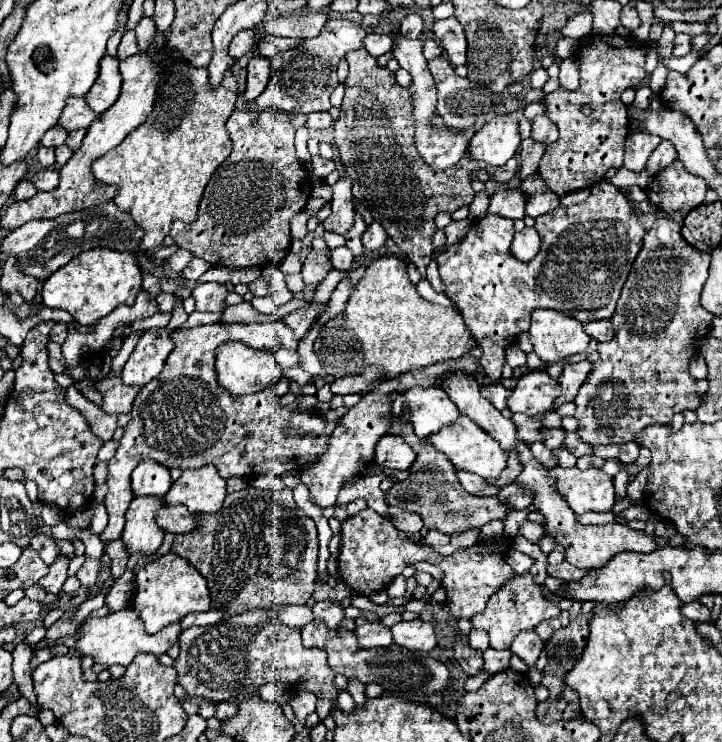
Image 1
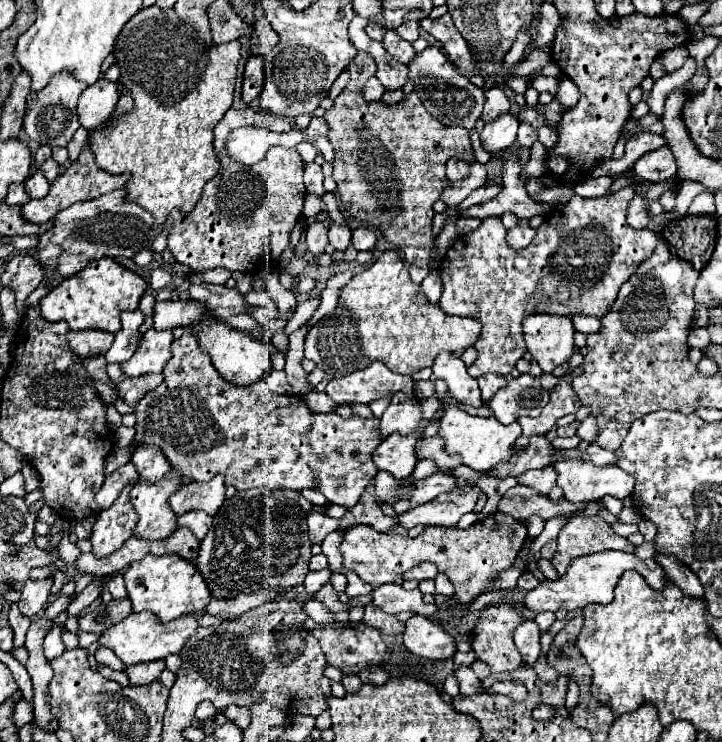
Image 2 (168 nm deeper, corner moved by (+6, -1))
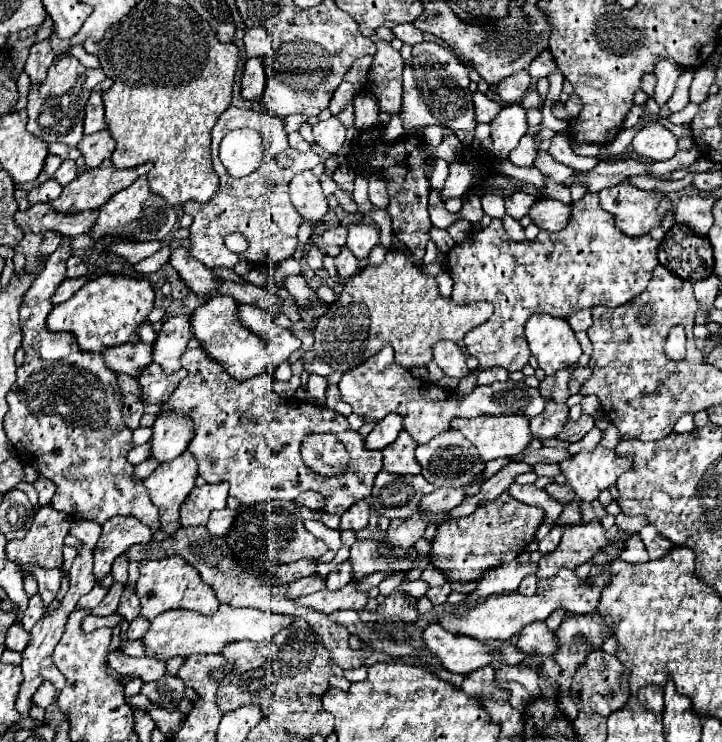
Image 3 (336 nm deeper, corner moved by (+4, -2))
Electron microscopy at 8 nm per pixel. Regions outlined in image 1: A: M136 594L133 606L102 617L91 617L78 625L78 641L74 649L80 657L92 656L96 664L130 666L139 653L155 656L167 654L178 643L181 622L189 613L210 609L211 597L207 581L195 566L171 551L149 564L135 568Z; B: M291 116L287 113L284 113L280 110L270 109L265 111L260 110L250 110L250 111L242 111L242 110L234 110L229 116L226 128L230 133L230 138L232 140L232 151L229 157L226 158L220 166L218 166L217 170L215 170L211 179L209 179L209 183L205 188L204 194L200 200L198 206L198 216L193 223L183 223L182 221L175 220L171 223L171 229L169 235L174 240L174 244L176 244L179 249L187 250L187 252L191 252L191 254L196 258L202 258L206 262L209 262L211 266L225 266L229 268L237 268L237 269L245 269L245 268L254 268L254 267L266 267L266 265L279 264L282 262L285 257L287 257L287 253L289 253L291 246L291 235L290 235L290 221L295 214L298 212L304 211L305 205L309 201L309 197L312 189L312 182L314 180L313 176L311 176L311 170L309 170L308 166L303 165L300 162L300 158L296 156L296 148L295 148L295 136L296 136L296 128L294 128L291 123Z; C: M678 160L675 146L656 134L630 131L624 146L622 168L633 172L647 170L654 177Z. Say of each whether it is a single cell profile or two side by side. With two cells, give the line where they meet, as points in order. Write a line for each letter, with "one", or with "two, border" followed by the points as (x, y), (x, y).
A: two, border (132, 607), (138, 611), (144, 629), (151, 634), (173, 621), (178, 622)
B: one
C: two, border (662, 140), (646, 159), (646, 169)

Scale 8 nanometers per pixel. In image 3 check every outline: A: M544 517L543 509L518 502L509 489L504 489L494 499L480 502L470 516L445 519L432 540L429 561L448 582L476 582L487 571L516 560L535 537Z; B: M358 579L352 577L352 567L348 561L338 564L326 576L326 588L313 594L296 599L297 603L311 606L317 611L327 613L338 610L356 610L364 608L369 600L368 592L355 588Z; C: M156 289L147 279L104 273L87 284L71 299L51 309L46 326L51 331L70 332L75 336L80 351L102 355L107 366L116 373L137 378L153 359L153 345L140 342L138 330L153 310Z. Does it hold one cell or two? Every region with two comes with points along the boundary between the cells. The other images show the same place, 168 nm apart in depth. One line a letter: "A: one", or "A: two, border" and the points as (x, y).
A: one
B: two, border (352, 577), (344, 586), (338, 589), (326, 588)
C: two, border (139, 342), (125, 342), (115, 345), (105, 350), (102, 354)

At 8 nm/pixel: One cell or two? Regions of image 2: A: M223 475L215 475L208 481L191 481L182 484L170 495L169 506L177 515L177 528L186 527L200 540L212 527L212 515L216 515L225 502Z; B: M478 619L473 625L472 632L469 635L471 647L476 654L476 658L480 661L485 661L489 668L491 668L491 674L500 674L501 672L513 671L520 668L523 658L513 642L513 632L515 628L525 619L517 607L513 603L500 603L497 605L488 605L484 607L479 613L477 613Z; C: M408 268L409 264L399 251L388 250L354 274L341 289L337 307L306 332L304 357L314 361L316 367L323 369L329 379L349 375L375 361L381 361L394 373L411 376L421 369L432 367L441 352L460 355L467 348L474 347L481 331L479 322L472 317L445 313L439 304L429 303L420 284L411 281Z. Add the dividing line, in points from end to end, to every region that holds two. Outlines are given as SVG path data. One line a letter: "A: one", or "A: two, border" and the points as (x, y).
A: two, border (177, 516), (194, 509), (200, 509), (211, 516)
B: one
C: one

